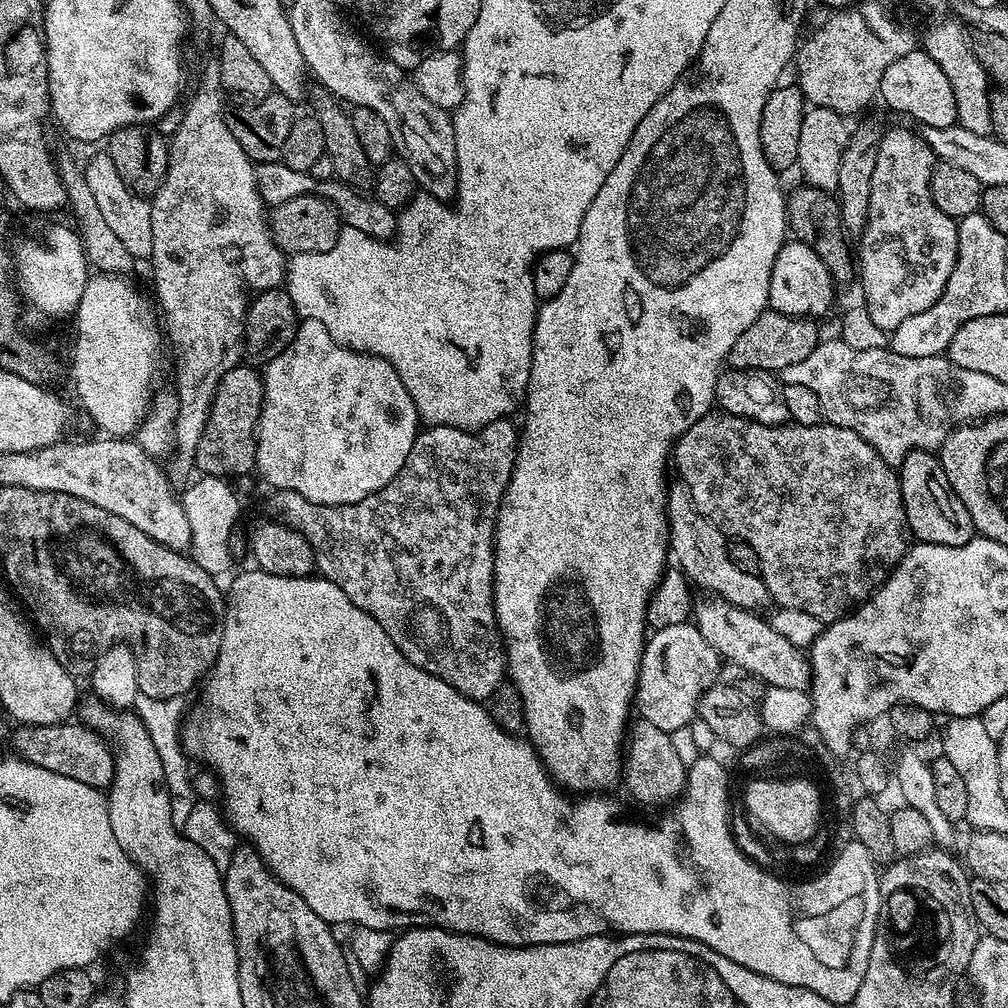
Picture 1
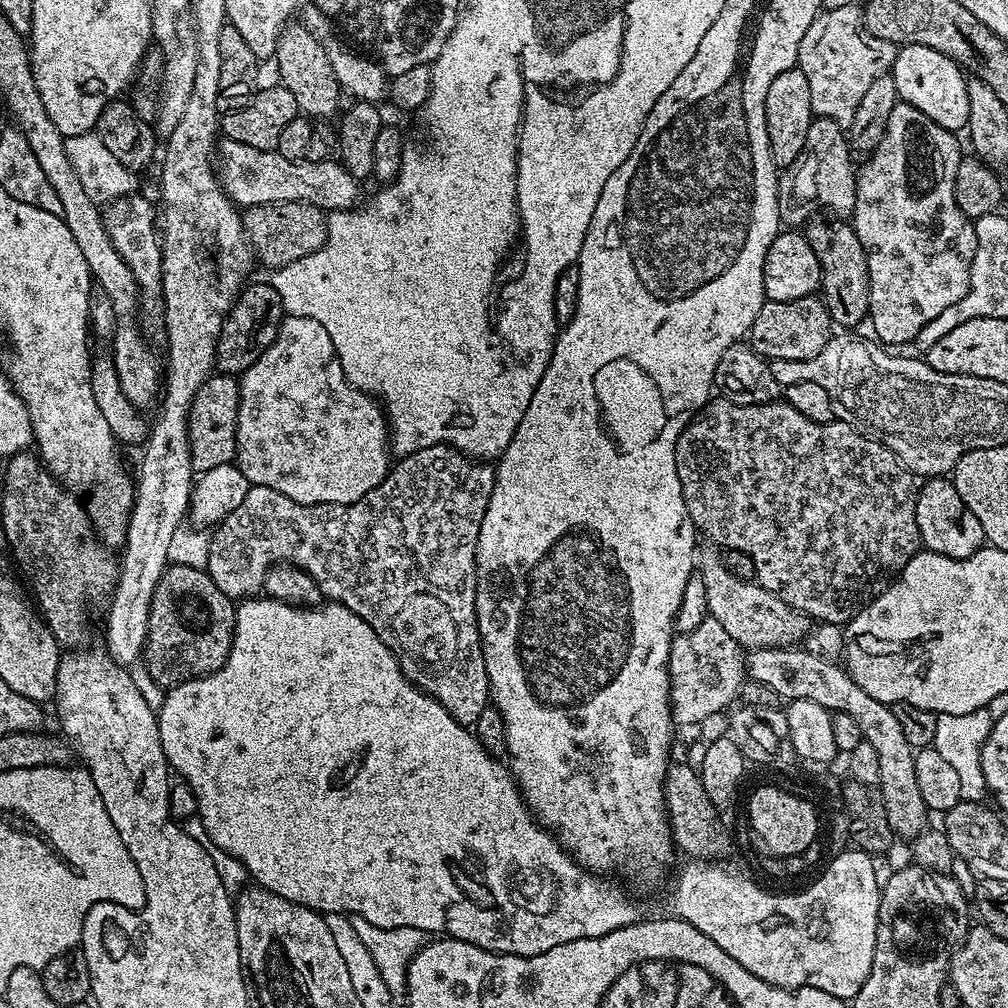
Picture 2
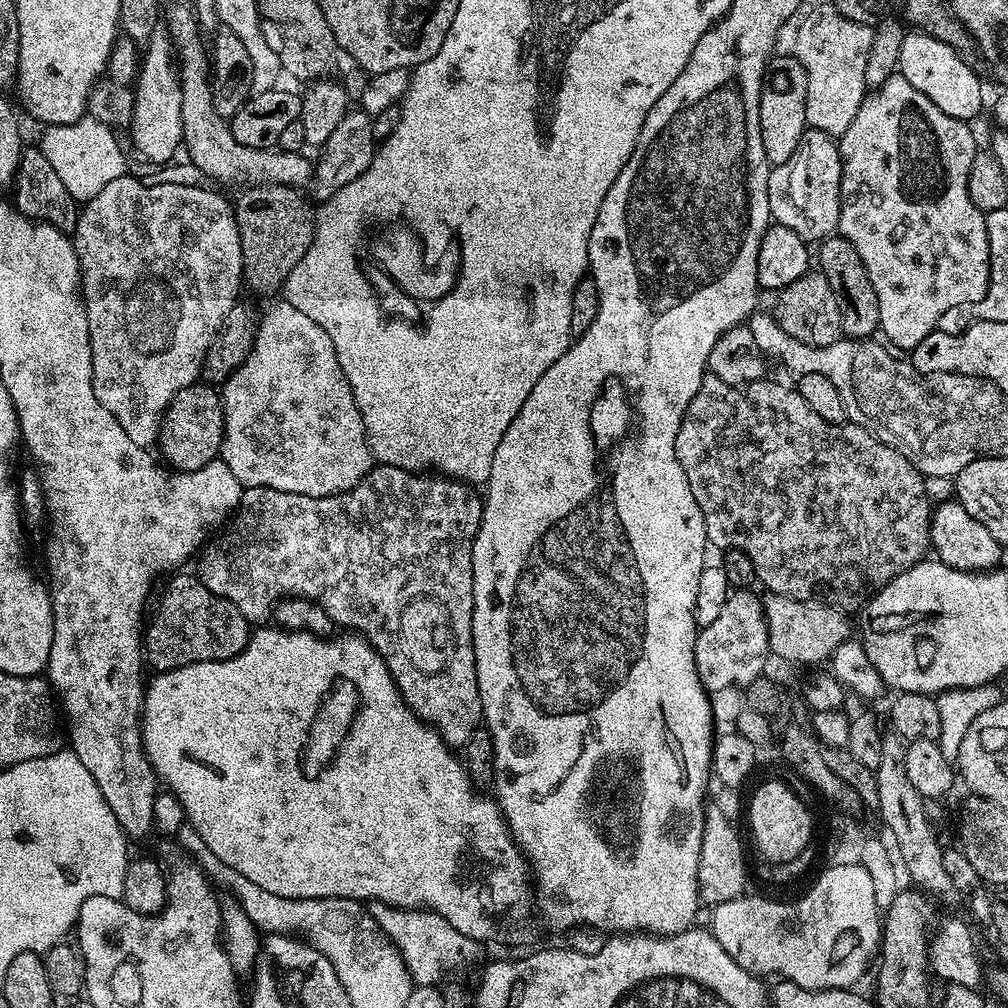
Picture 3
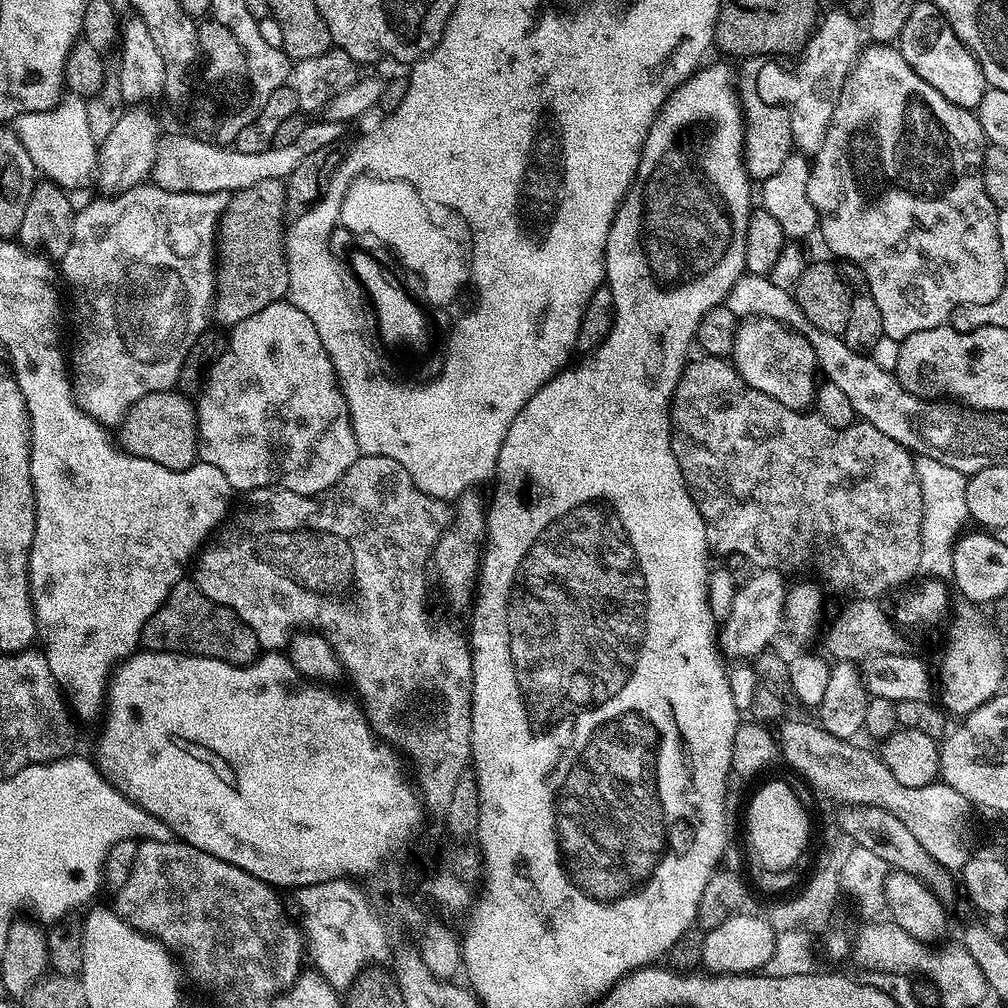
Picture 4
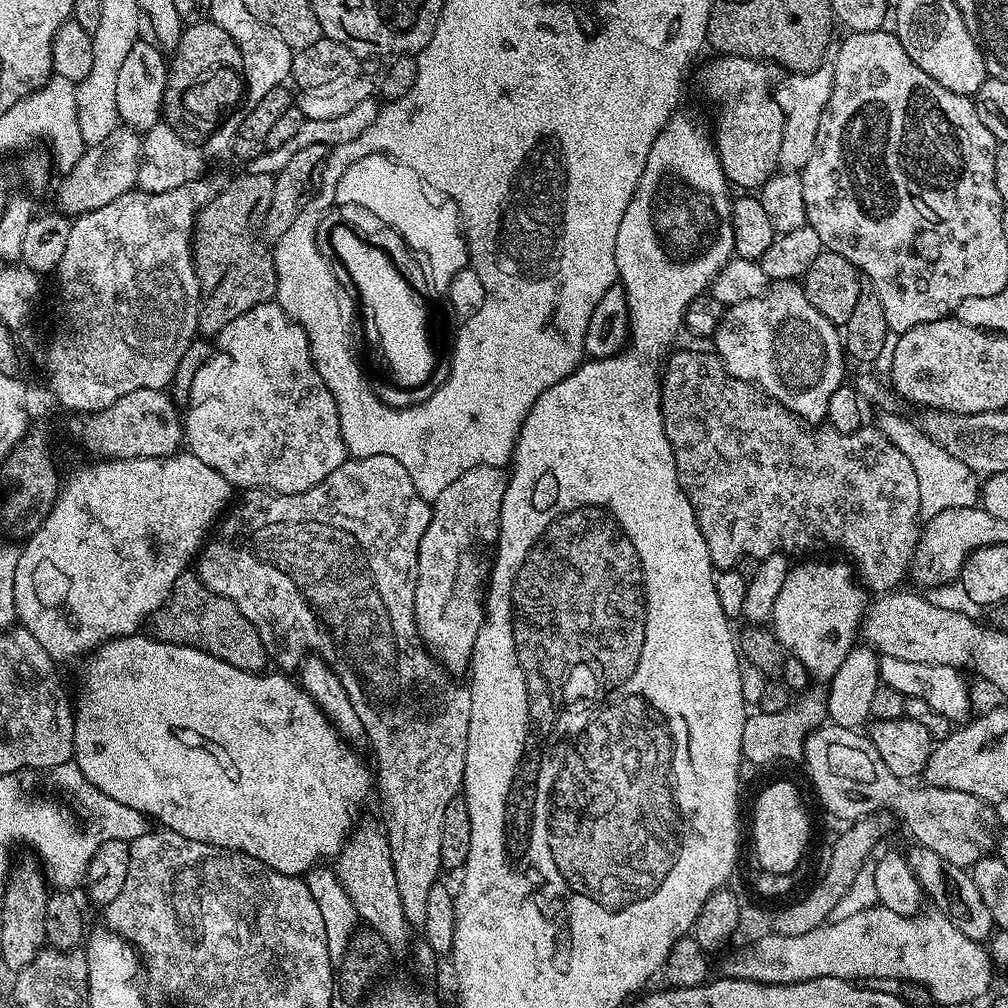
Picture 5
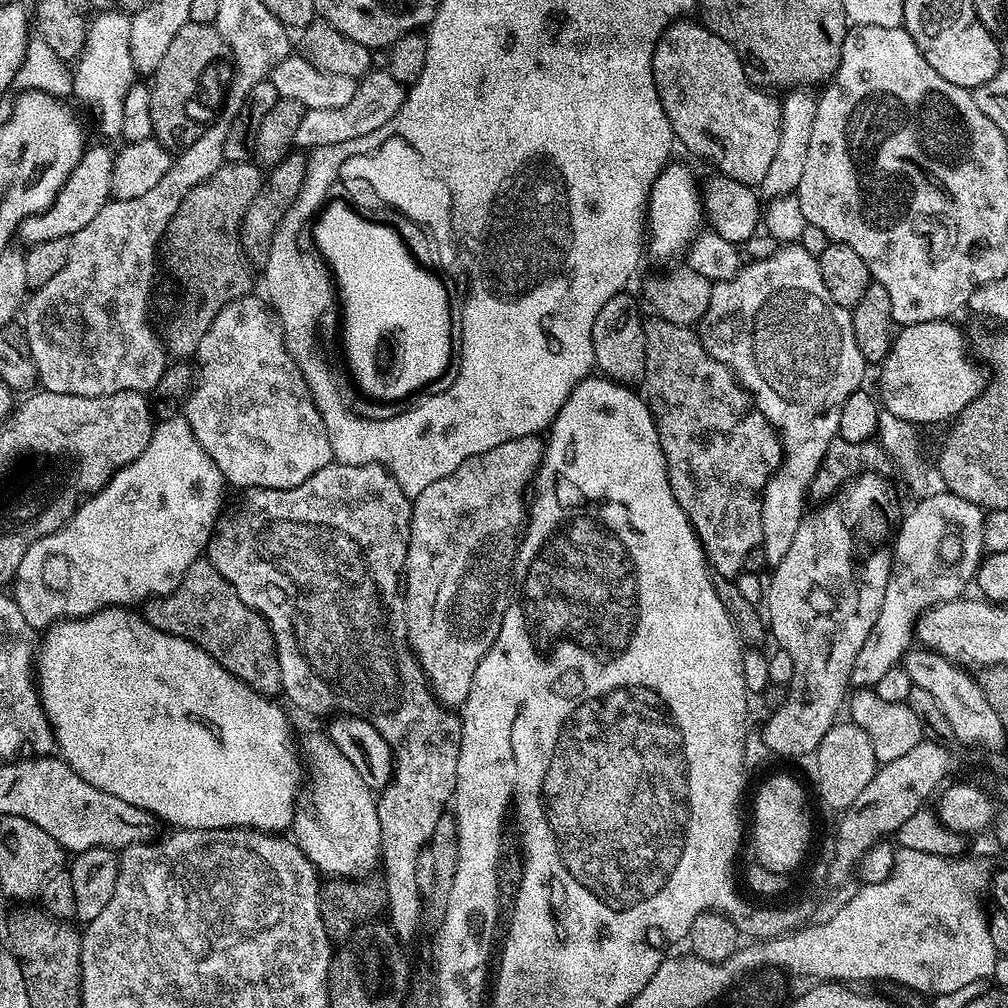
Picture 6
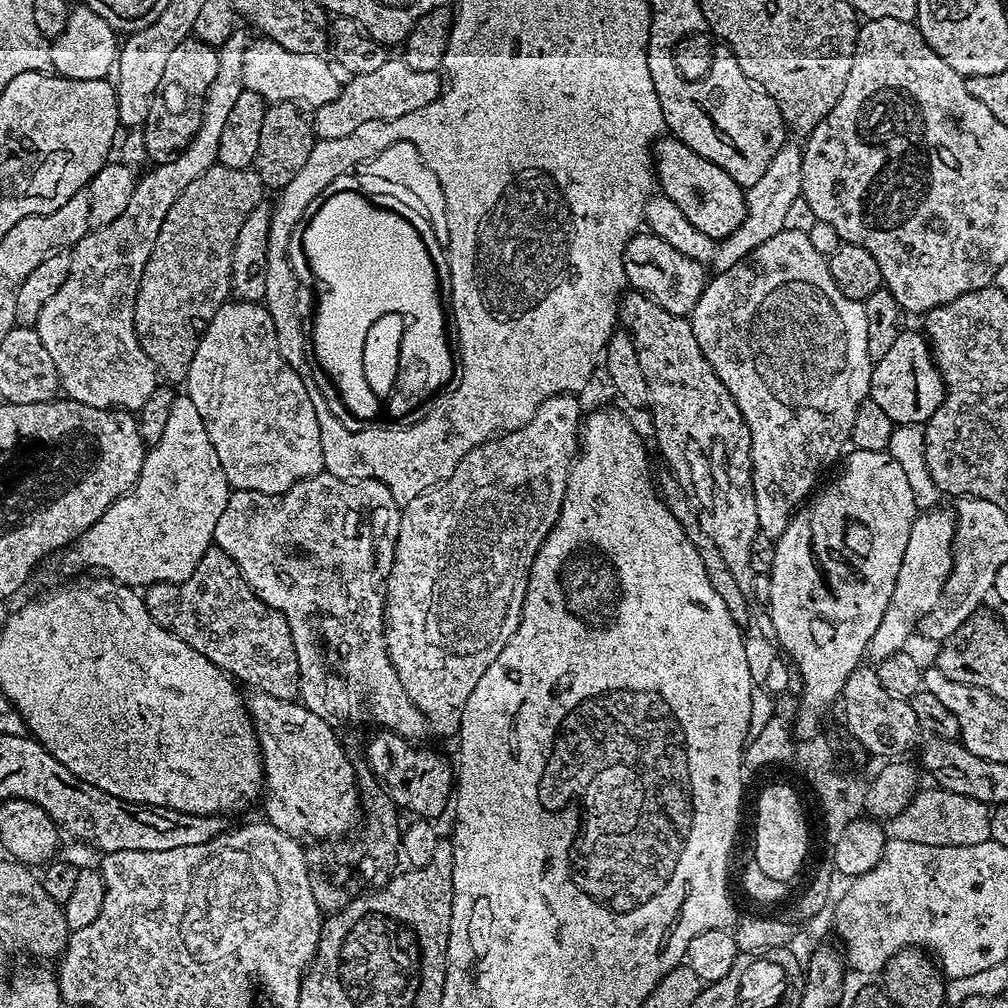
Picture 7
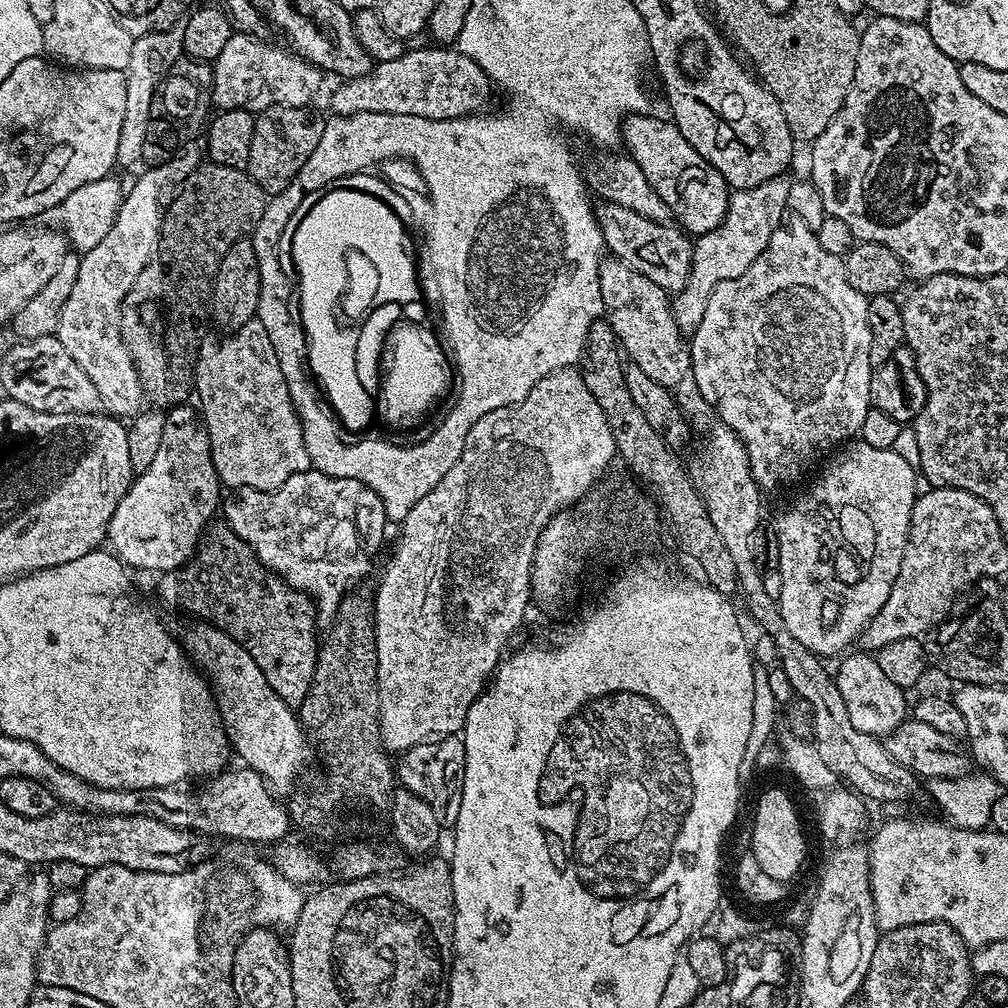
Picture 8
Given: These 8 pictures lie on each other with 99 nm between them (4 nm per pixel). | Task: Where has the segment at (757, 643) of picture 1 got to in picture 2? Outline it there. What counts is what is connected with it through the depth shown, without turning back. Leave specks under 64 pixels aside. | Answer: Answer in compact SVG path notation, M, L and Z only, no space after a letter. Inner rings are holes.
M804 646L753 649L746 658L746 672L751 679L774 688L778 696L785 701L809 700L818 702L818 706L833 713L850 714L850 717L858 722L863 739L870 742L874 750L878 750L878 787L893 832L900 838L915 838L924 831L929 823L930 813L926 802L922 802L922 794L918 791L918 778L914 775L916 752L910 742L906 742L906 733L889 705L878 702L878 698L870 698L870 694L866 694L862 686L855 684L839 663L812 654Z

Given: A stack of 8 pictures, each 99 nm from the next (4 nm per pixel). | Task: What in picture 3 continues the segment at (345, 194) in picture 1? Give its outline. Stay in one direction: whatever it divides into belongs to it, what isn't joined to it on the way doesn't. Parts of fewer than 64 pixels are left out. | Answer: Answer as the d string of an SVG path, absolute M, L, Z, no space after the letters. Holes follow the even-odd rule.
M176 4L168 12L167 33L174 45L174 56L178 61L180 85L182 86L182 126L184 127L183 151L188 151L192 164L200 172L205 172L212 180L221 180L224 184L240 184L239 186L251 186L253 184L287 184L289 186L307 185L312 179L314 171L313 161L309 161L306 155L299 152L283 152L276 148L263 150L254 146L242 146L238 138L234 138L229 121L218 114L218 110L212 101L212 81L210 79L210 52L200 41L202 29L196 23L193 9L184 4Z

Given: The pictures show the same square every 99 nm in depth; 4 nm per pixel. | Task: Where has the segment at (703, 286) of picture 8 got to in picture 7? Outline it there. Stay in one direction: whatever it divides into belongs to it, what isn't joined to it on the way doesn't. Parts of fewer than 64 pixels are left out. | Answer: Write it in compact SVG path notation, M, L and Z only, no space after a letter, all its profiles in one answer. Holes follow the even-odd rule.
M785 142L782 150L774 154L770 161L770 166L766 166L766 174L754 182L754 186L746 189L744 201L746 202L746 218L742 218L742 226L734 230L725 240L719 241L716 245L716 254L711 260L711 267L716 272L725 272L730 270L740 260L744 260L766 238L774 238L774 234L783 232L785 229L786 213L790 205L796 200L801 199L802 190L802 158L804 157L801 145L799 143Z

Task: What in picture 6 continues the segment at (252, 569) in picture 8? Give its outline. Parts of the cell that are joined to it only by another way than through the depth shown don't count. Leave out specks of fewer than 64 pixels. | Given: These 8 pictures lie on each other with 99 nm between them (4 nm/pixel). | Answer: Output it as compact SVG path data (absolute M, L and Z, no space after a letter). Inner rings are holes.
M201 558L194 561L190 570L186 570L180 585L170 595L153 596L151 600L144 601L142 615L150 622L150 626L171 636L194 642L202 650L206 650L206 654L213 656L228 673L246 681L261 696L272 698L280 692L278 654L268 621L250 606L246 606L242 598L238 598L234 586L226 582L222 574L218 574L218 570L208 559Z

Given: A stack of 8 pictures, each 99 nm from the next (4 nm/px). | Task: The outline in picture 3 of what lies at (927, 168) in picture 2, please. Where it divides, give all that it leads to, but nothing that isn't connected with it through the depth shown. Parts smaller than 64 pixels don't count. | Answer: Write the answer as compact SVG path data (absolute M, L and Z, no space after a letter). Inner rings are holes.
M895 74L882 82L879 88L869 91L865 95L862 106L858 106L858 114L854 114L854 122L850 122L850 130L838 137L838 155L842 158L842 182L840 183L840 226L839 235L845 236L856 250L858 256L866 266L866 274L870 274L870 282L874 286L874 294L878 294L878 314L880 315L879 331L884 332L883 339L893 349L905 348L911 350L922 342L930 333L937 331L942 314L946 310L957 308L963 304L978 302L986 294L990 282L990 242L986 234L985 213L974 206L970 200L968 179L970 166L974 162L978 151L976 140L967 123L958 118L950 118L950 114L942 114L922 90L914 90L910 82L902 75Z

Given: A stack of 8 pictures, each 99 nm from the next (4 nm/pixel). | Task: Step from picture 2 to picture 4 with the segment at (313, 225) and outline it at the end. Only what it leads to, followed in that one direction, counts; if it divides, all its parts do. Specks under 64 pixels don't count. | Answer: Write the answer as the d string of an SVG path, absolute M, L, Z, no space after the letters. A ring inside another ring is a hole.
M268 180L257 182L248 189L242 189L229 199L224 216L220 220L220 230L218 233L218 273L216 276L216 299L214 301L215 319L220 319L225 326L231 326L242 322L242 318L250 318L250 314L258 314L258 310L263 310L276 300L283 300L288 294L288 257L286 255L286 219L284 220L284 208L288 204L288 194L286 184L281 180Z

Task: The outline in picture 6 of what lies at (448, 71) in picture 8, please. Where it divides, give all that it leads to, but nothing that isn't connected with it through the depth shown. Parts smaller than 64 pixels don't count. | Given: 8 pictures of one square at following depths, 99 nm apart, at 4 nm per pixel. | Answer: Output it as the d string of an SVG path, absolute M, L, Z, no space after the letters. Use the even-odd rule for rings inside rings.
M379 68L361 77L360 83L346 106L309 108L305 111L295 135L295 145L302 150L315 150L341 142L356 141L388 124L404 105L405 87L394 80L387 70Z

